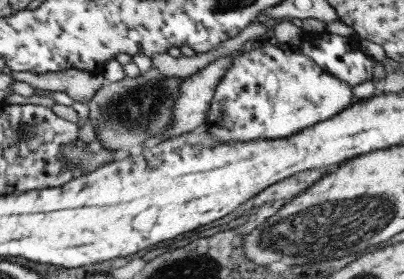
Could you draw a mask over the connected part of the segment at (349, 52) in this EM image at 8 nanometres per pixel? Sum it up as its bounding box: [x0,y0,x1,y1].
[278,29,376,87]

